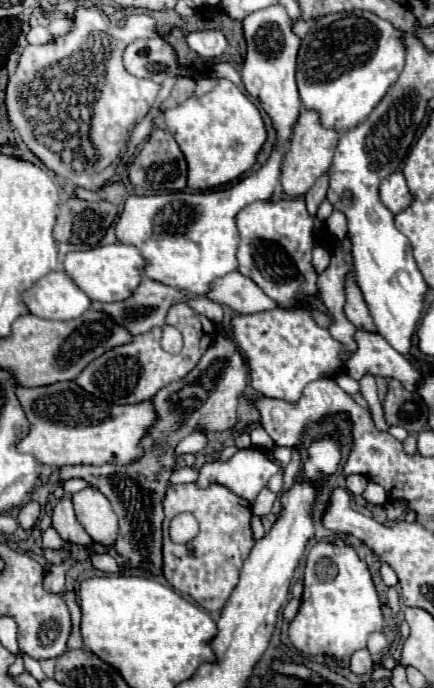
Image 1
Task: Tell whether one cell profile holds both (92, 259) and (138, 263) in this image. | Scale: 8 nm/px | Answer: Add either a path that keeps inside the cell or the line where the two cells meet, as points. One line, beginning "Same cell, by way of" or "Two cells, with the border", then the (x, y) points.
Same cell, by way of (106, 264)

